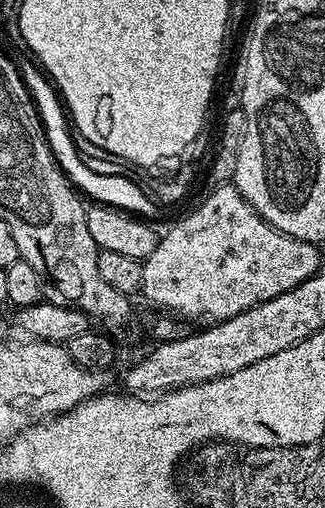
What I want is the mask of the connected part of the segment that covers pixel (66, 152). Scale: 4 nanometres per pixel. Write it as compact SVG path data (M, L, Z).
M24 58L17 60L16 66L22 79L26 82L26 87L30 90L30 96L33 97L34 103L38 107L38 114L42 116L42 125L46 129L46 140L50 142L50 147L54 151L54 157L58 160L63 171L66 172L67 179L74 184L75 188L83 196L89 197L91 200L99 203L106 203L109 207L120 207L124 211L131 212L139 217L154 217L154 209L150 207L150 203L138 193L136 187L132 187L128 181L124 179L116 179L116 177L100 177L90 173L88 169L82 167L82 163L76 159L74 149L64 133L64 123L62 121L61 111L58 111L58 105L54 101L53 91L47 87L45 80L42 80L38 72L34 71L32 63Z

